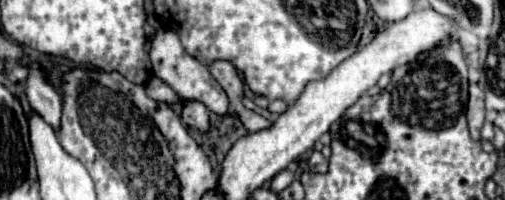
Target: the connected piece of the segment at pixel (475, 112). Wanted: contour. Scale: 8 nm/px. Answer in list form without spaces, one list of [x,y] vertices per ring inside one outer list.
[[[470,84],[470,102],[468,102],[468,128],[472,140],[480,140],[480,128],[484,124],[484,92],[478,84]]]

